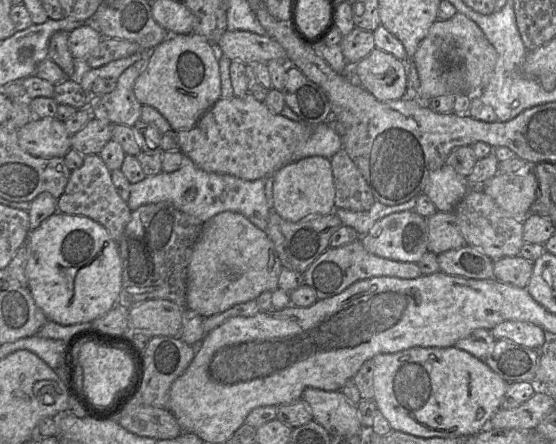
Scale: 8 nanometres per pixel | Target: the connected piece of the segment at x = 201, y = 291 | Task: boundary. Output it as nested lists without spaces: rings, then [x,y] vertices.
[[[221,212],[203,224],[194,245],[187,271],[186,308],[204,318],[222,313],[236,304],[256,299],[262,292],[276,290],[282,269],[274,244],[263,230],[238,212]]]

